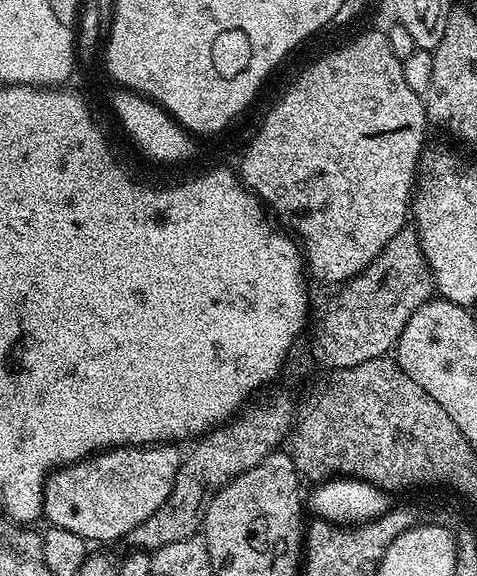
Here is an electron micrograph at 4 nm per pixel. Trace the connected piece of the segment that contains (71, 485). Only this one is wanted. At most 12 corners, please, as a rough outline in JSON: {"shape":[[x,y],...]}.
{"shape":[[175,444],[121,446],[48,474],[42,517],[91,544],[165,504]]}

